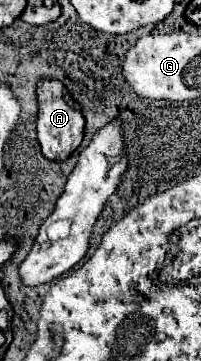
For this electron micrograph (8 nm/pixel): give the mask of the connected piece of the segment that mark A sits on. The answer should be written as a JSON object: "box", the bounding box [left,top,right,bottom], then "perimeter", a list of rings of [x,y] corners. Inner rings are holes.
{"box":[36,79,84,161],"perimeter":[[[40,79],[36,87],[38,95],[38,119],[36,119],[36,133],[42,153],[52,161],[66,159],[82,141],[84,137],[84,115],[78,107],[78,101],[66,91],[64,83],[58,79]]]}

